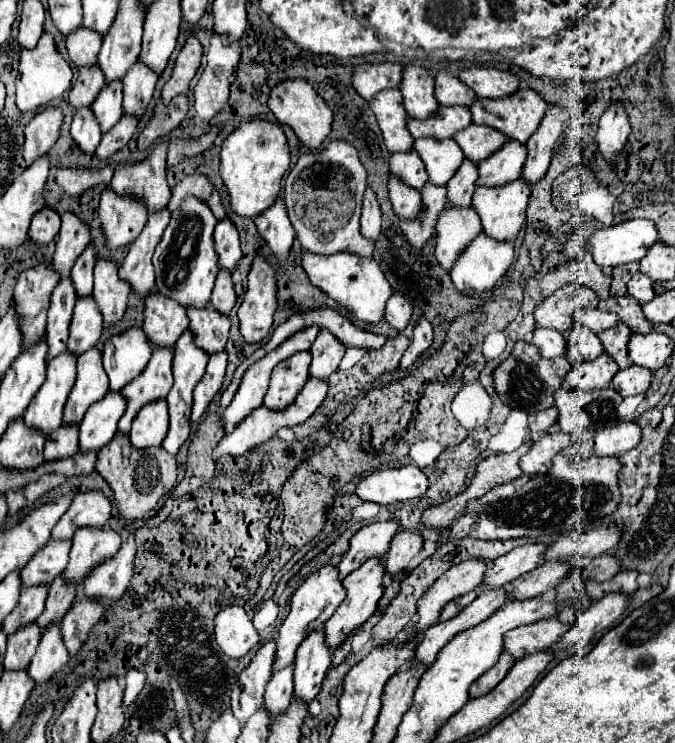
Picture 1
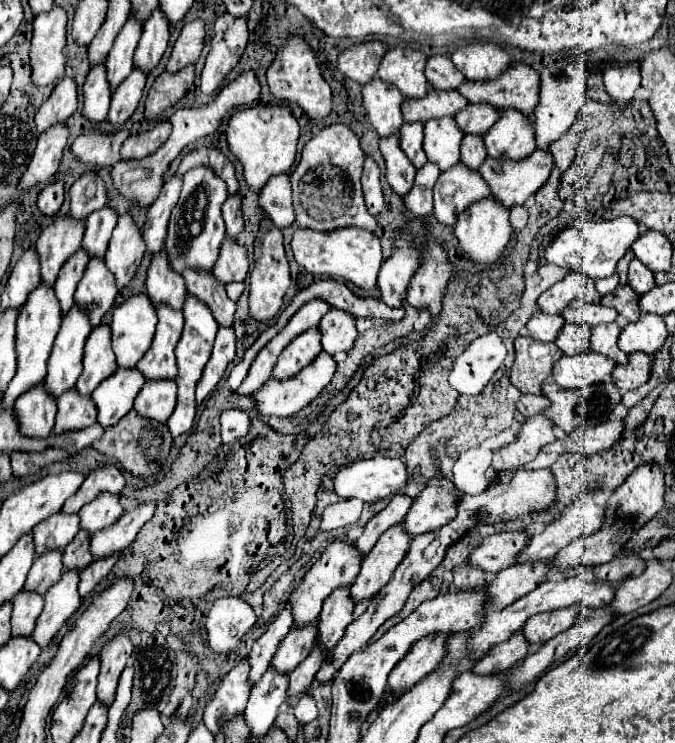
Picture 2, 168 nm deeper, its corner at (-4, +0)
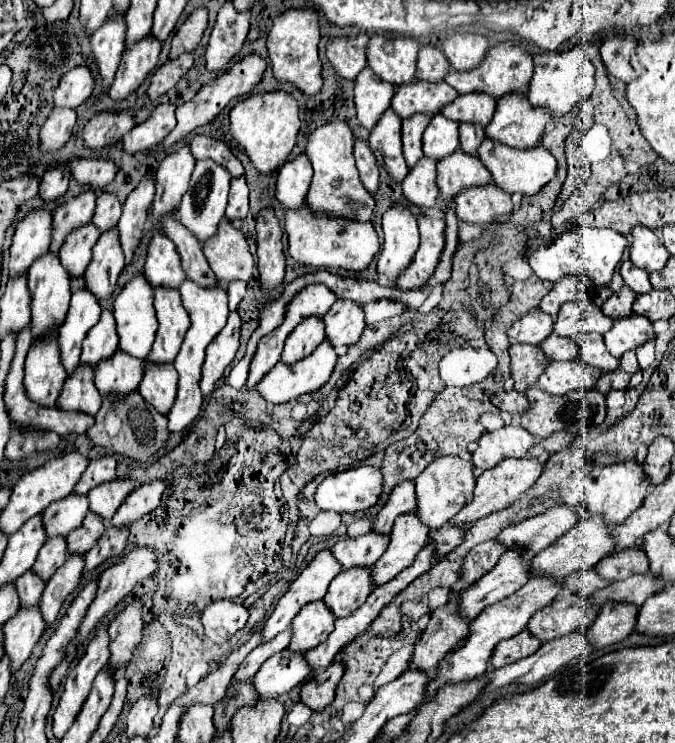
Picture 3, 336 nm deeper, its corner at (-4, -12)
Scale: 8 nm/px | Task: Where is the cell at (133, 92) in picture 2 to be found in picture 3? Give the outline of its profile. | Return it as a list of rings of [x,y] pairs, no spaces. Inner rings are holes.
[[[150,34],[144,36],[142,40],[126,46],[118,72],[110,86],[110,96],[116,102],[126,100],[128,94],[132,94],[144,82],[144,78],[150,74],[150,70],[156,68],[160,50],[162,50],[162,42],[154,40],[154,36],[150,36]]]

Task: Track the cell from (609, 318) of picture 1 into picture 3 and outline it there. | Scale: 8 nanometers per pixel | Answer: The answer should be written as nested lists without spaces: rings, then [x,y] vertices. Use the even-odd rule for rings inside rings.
[[[576,300],[570,304],[562,304],[554,322],[554,332],[566,338],[574,338],[584,332],[602,334],[610,328],[612,320],[604,316],[600,306],[596,306],[592,300]]]

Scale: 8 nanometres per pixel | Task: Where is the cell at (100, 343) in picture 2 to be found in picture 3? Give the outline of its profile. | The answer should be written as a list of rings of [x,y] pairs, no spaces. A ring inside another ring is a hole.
[[[102,310],[98,324],[86,334],[82,344],[82,362],[96,366],[102,358],[110,358],[118,348],[118,332],[112,310]]]

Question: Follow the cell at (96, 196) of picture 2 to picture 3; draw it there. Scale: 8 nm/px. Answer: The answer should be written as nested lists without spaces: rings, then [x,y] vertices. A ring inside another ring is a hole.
[[[72,158],[72,176],[80,184],[88,184],[94,190],[102,190],[114,180],[118,166],[110,158]]]

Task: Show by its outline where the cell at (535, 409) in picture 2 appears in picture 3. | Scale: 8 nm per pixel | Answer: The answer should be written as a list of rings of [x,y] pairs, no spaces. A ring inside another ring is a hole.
[[[502,390],[492,396],[492,404],[510,414],[522,414],[528,408],[528,398],[516,390]]]

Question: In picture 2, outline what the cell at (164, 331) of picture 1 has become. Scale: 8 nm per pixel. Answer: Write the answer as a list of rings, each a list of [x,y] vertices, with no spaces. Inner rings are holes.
[[[160,252],[152,258],[152,264],[148,268],[148,280],[146,280],[146,296],[156,306],[170,304],[170,308],[178,308],[178,310],[184,308],[186,286],[182,276],[170,270],[166,252]]]

